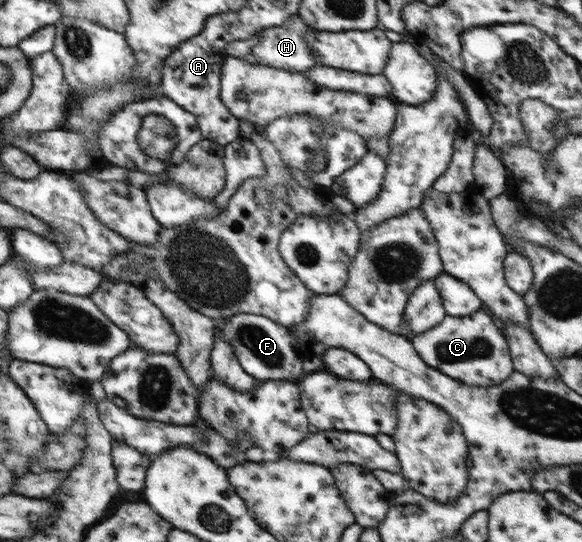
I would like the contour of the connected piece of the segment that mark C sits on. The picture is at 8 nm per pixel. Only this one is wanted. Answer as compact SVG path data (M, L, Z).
M482 310L464 317L447 315L442 323L412 337L411 341L429 366L452 375L466 385L495 386L510 379L511 373L515 371L506 335L500 332L492 317Z

